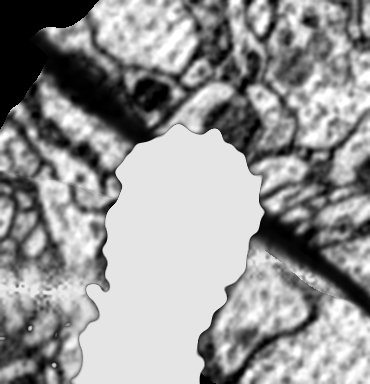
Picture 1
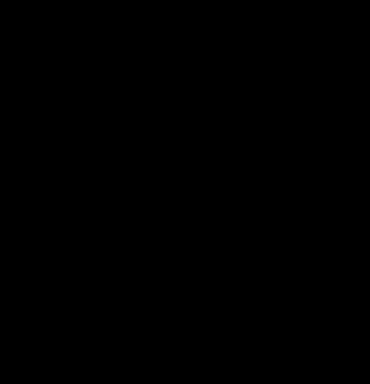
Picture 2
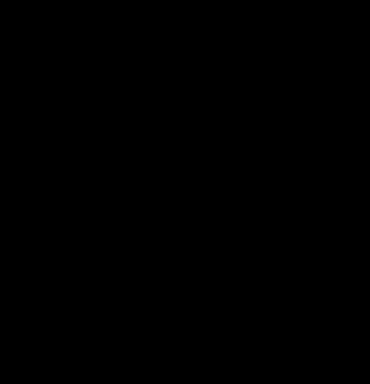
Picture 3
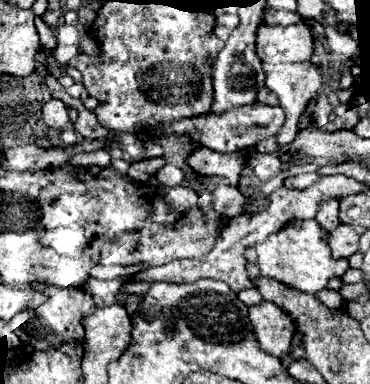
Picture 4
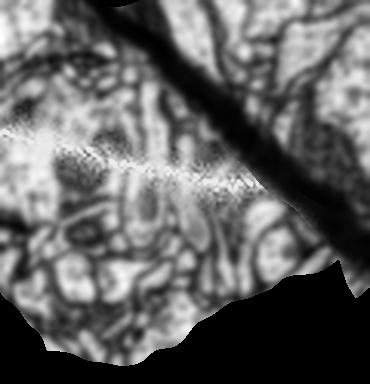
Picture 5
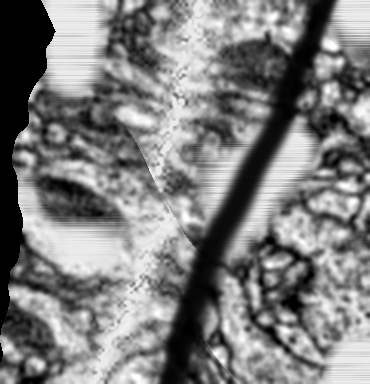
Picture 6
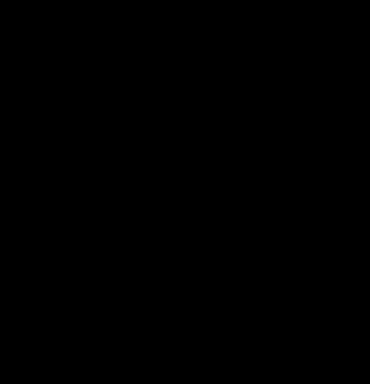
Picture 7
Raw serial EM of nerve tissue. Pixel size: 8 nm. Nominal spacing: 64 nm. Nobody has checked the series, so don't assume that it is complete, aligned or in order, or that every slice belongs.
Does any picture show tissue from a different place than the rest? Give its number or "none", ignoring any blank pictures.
1

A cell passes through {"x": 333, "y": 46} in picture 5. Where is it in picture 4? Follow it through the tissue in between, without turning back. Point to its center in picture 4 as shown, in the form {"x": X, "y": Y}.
{"x": 109, "y": 331}

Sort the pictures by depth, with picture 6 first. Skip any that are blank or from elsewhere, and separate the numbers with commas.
6, 5, 4

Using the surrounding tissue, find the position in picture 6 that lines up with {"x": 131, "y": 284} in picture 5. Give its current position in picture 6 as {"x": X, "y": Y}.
{"x": 334, "y": 81}

